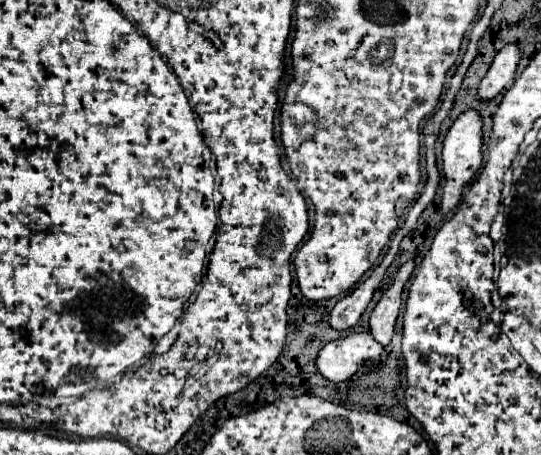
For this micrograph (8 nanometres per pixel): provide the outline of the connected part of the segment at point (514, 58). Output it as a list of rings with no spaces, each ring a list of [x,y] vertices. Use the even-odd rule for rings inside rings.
[[[514,44],[504,46],[498,56],[494,58],[488,74],[482,78],[480,86],[478,86],[478,100],[480,102],[488,102],[494,96],[498,96],[506,86],[510,86],[510,82],[514,80],[516,74],[516,66],[520,60],[520,48]]]

